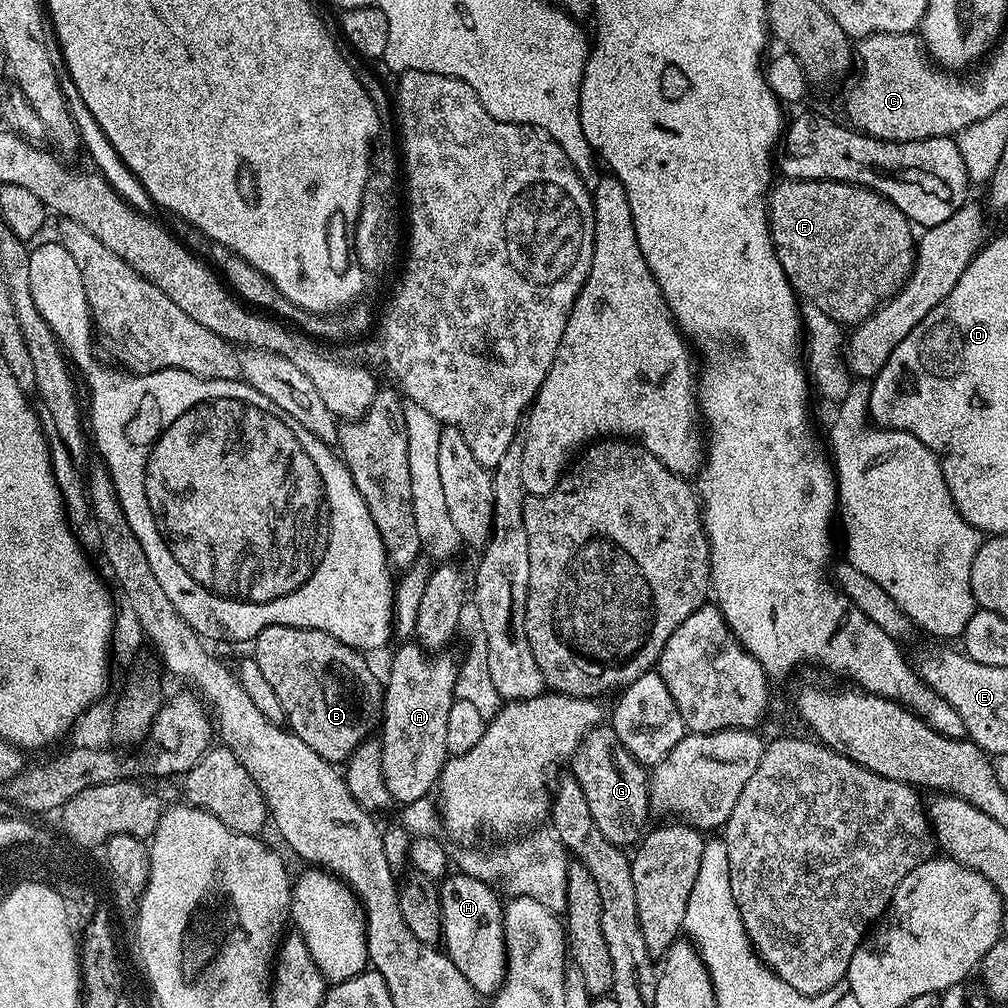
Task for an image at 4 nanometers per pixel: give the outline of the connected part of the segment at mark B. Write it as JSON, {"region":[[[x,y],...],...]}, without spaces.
{"region":[[[268,624],[266,630],[256,635],[254,641],[254,658],[266,682],[278,694],[278,702],[282,702],[282,710],[287,727],[314,754],[318,754],[331,764],[340,766],[351,756],[359,744],[369,739],[372,723],[377,723],[382,712],[382,684],[372,673],[372,668],[367,664],[365,657],[359,651],[345,644],[340,644],[338,638],[326,634],[317,628],[291,628]]]}

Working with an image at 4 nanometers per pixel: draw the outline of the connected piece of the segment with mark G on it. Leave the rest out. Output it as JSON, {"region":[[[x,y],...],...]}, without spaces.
{"region":[[[611,726],[591,728],[584,736],[570,761],[570,775],[582,786],[582,794],[586,794],[586,802],[590,806],[590,814],[594,814],[594,822],[598,822],[598,830],[610,838],[619,848],[627,849],[641,839],[645,831],[644,823],[650,820],[648,807],[648,777],[645,765],[634,757],[618,742],[618,734],[614,734]]]}

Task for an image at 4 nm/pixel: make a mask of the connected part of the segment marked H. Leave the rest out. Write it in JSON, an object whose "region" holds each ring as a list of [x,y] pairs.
{"region":[[[463,874],[445,876],[439,889],[444,931],[443,951],[452,959],[454,966],[462,970],[462,978],[470,982],[477,997],[491,997],[499,992],[504,976],[508,972],[508,951],[504,941],[504,909],[501,897],[493,885]]]}

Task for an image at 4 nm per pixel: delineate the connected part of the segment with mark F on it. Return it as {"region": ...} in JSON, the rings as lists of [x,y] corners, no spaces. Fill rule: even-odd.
{"region":[[[784,178],[773,183],[766,197],[766,207],[772,245],[797,297],[805,301],[808,299],[815,311],[834,318],[841,326],[861,324],[881,304],[891,300],[912,273],[917,242],[914,232],[912,236],[913,225],[904,217],[902,210],[898,210],[898,206],[871,188],[847,184],[841,180]]]}

